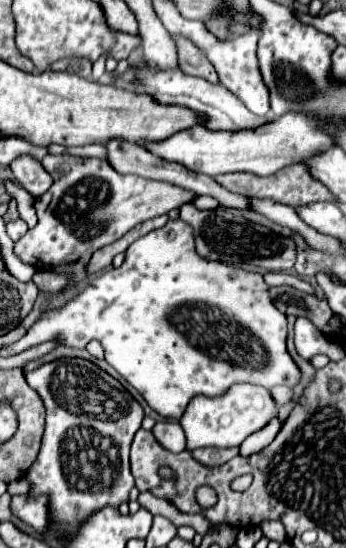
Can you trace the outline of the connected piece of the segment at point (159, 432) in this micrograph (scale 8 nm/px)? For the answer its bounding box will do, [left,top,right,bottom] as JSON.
[152,420,186,452]

